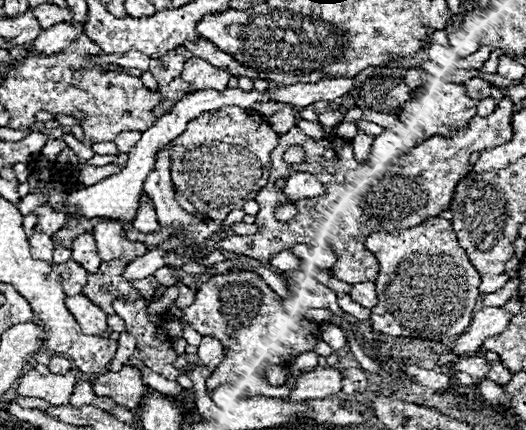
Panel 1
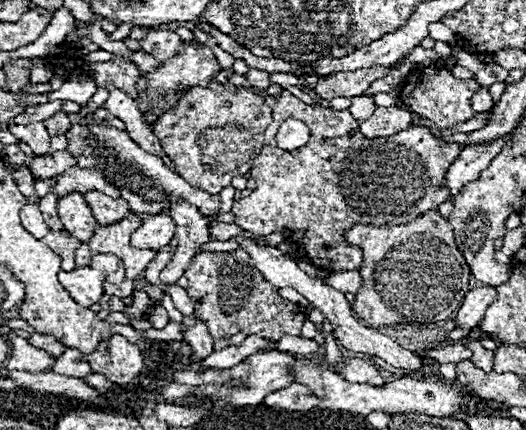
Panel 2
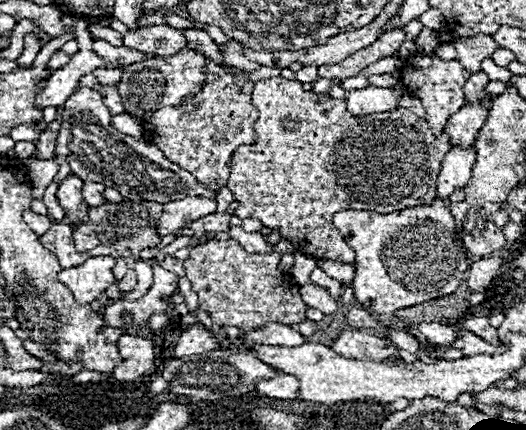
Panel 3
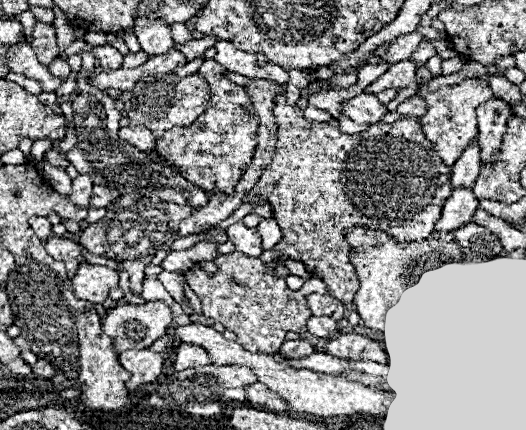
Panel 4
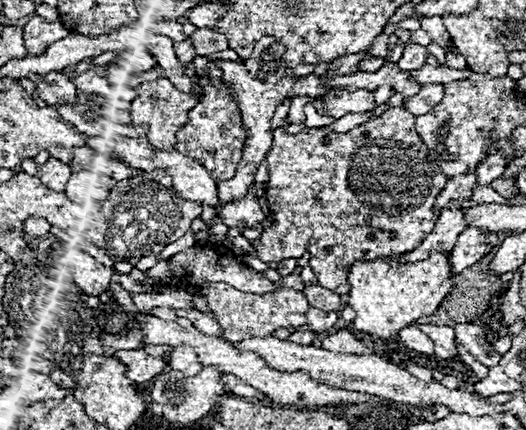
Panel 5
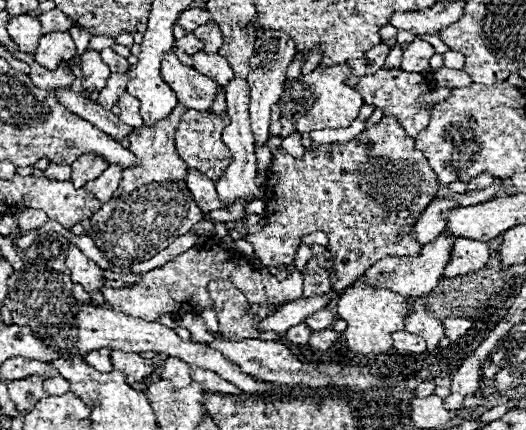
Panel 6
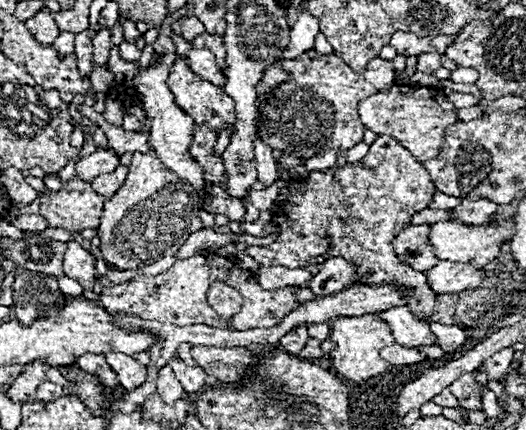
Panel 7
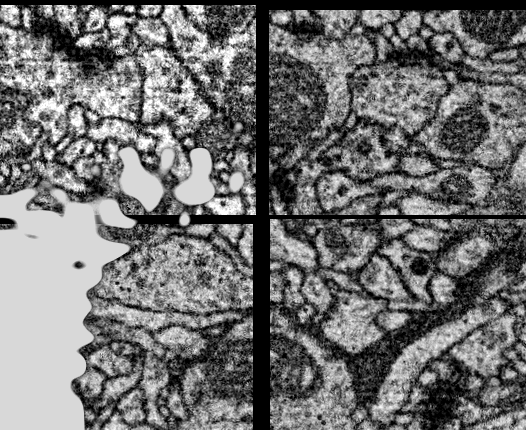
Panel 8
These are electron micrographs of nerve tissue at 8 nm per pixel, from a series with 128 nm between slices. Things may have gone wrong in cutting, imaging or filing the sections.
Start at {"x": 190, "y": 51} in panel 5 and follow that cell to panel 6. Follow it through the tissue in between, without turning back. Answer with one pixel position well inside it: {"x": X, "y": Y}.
{"x": 191, "y": 45}

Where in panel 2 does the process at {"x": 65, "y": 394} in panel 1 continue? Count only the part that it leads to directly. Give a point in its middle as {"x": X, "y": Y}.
{"x": 25, "y": 358}

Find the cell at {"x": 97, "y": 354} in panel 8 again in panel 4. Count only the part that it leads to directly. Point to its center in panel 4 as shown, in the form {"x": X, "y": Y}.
{"x": 146, "y": 367}

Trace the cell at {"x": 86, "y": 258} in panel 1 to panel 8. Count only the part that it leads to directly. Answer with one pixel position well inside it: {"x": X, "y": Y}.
{"x": 78, "y": 150}

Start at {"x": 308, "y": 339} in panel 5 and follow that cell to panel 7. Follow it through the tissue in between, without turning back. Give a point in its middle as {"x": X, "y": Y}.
{"x": 294, "y": 342}

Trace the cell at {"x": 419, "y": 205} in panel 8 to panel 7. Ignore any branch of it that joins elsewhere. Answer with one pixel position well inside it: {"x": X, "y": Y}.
{"x": 453, "y": 241}

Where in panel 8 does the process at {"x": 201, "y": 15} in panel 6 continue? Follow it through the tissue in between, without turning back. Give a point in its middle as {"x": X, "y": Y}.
{"x": 149, "y": 9}

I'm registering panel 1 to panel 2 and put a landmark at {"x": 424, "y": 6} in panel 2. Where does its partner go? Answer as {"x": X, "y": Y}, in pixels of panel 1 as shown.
{"x": 426, "y": 29}

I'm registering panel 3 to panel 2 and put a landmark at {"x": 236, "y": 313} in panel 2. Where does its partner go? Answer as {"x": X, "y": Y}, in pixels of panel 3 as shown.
{"x": 242, "y": 302}

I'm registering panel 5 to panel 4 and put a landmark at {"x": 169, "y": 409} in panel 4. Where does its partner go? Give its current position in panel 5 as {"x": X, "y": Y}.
{"x": 170, "y": 405}

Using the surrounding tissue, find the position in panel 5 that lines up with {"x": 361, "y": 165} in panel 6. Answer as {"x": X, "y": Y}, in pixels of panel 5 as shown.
{"x": 362, "y": 161}

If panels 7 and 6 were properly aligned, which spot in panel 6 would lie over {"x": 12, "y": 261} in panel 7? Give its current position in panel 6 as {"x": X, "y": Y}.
{"x": 10, "y": 259}

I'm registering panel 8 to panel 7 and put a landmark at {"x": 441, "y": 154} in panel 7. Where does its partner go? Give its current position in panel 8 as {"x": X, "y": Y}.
{"x": 428, "y": 122}

